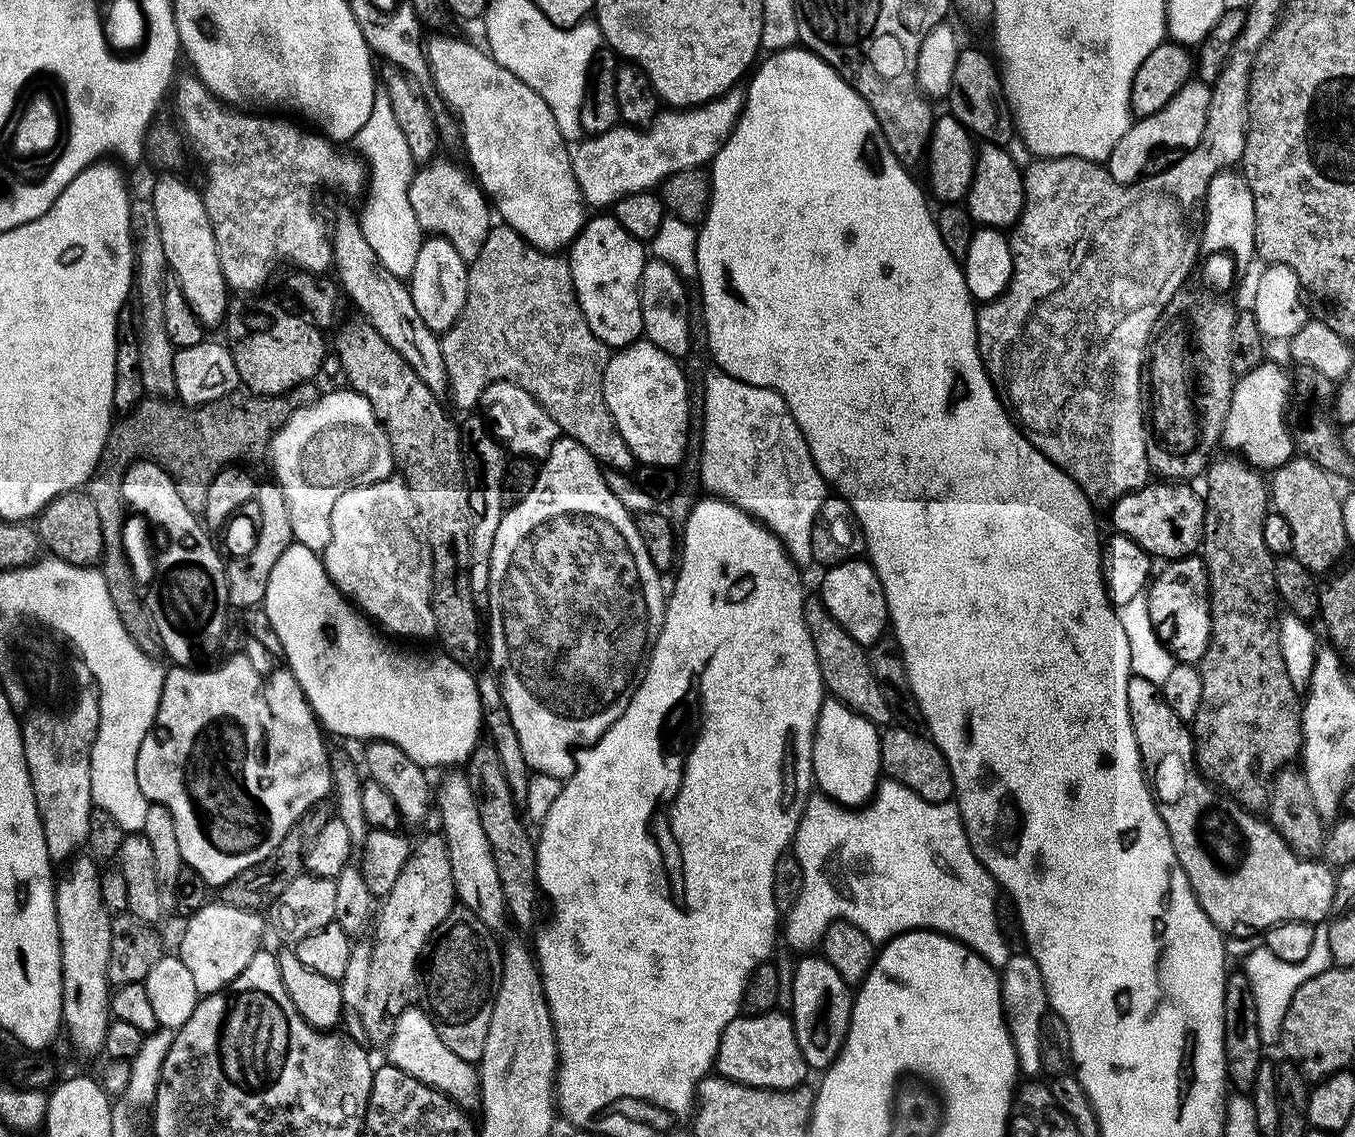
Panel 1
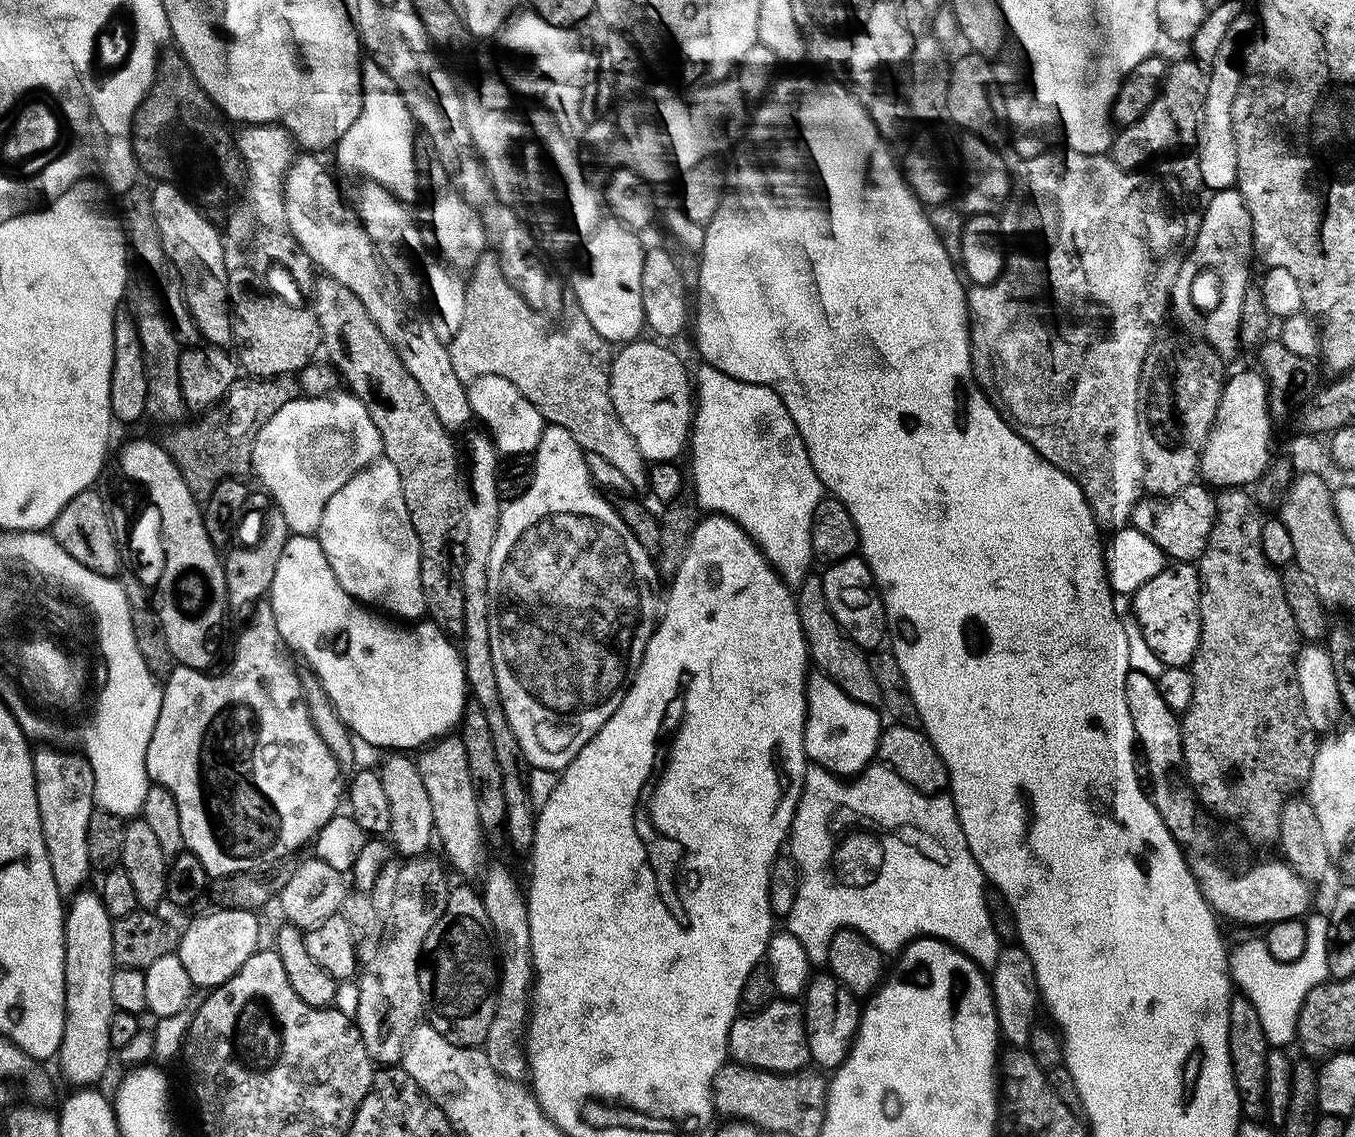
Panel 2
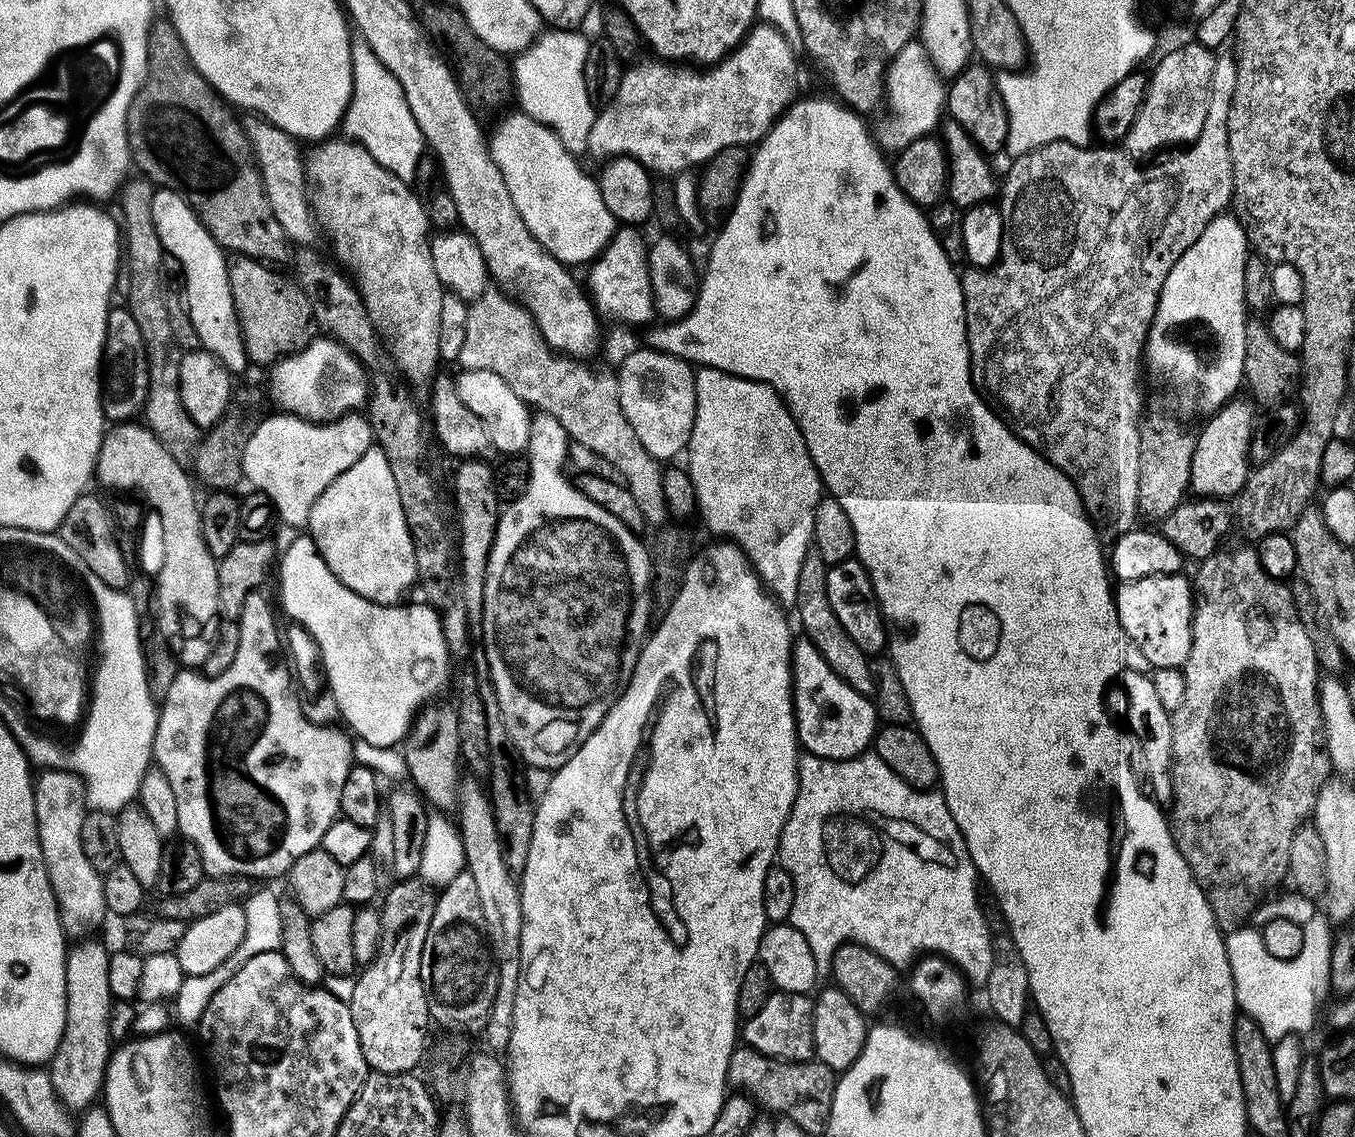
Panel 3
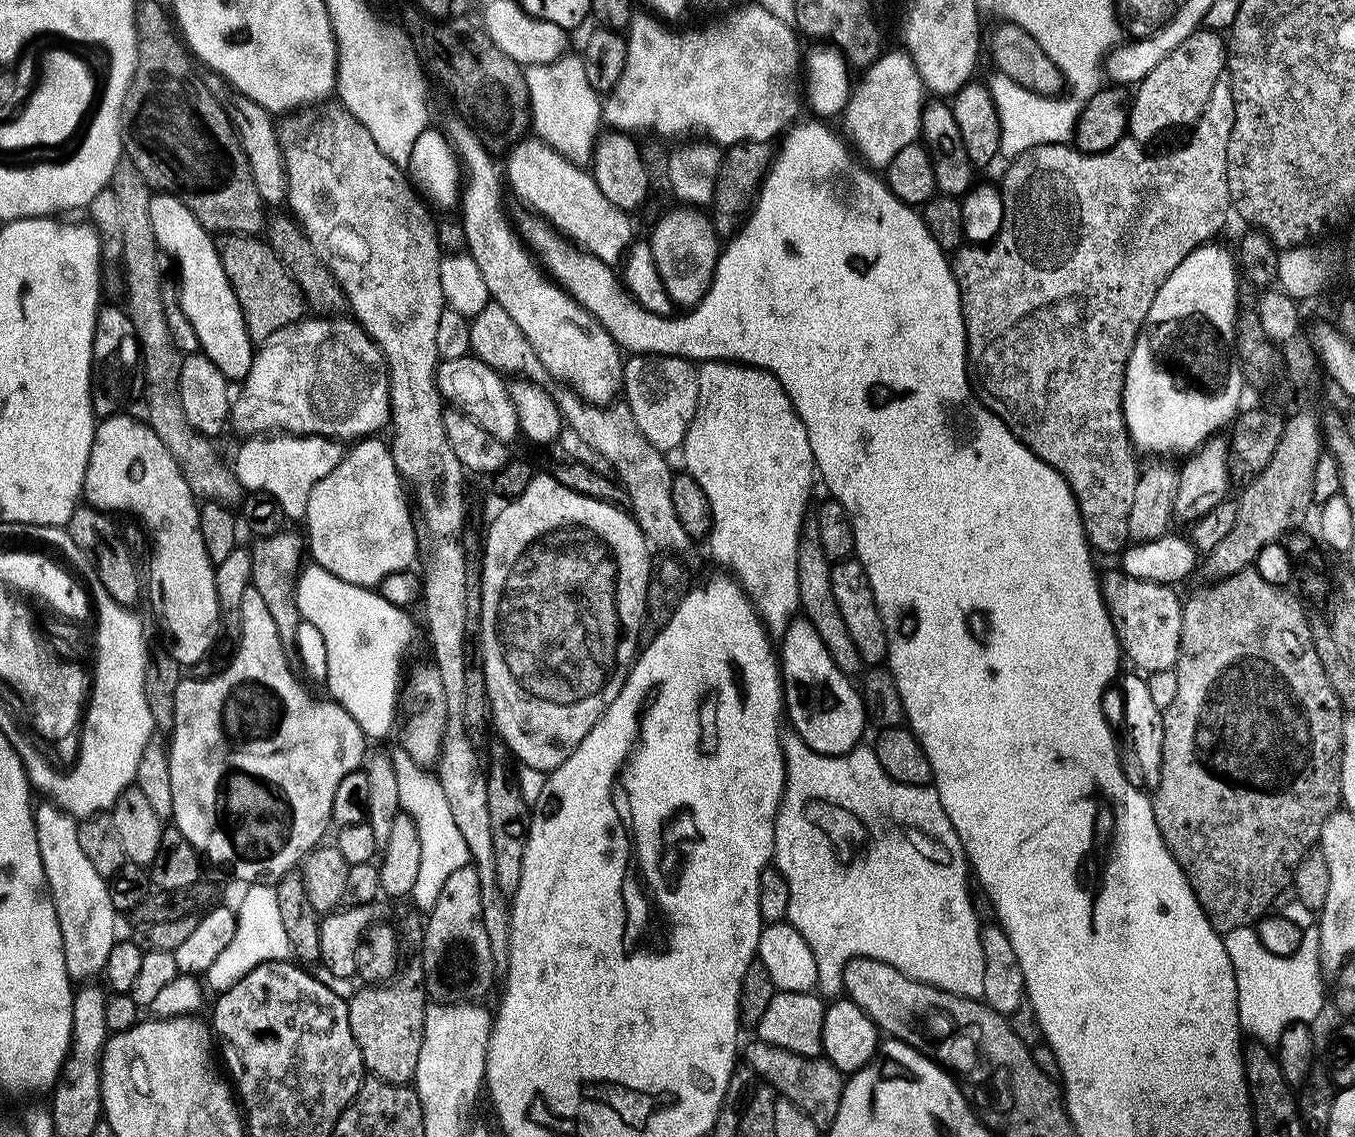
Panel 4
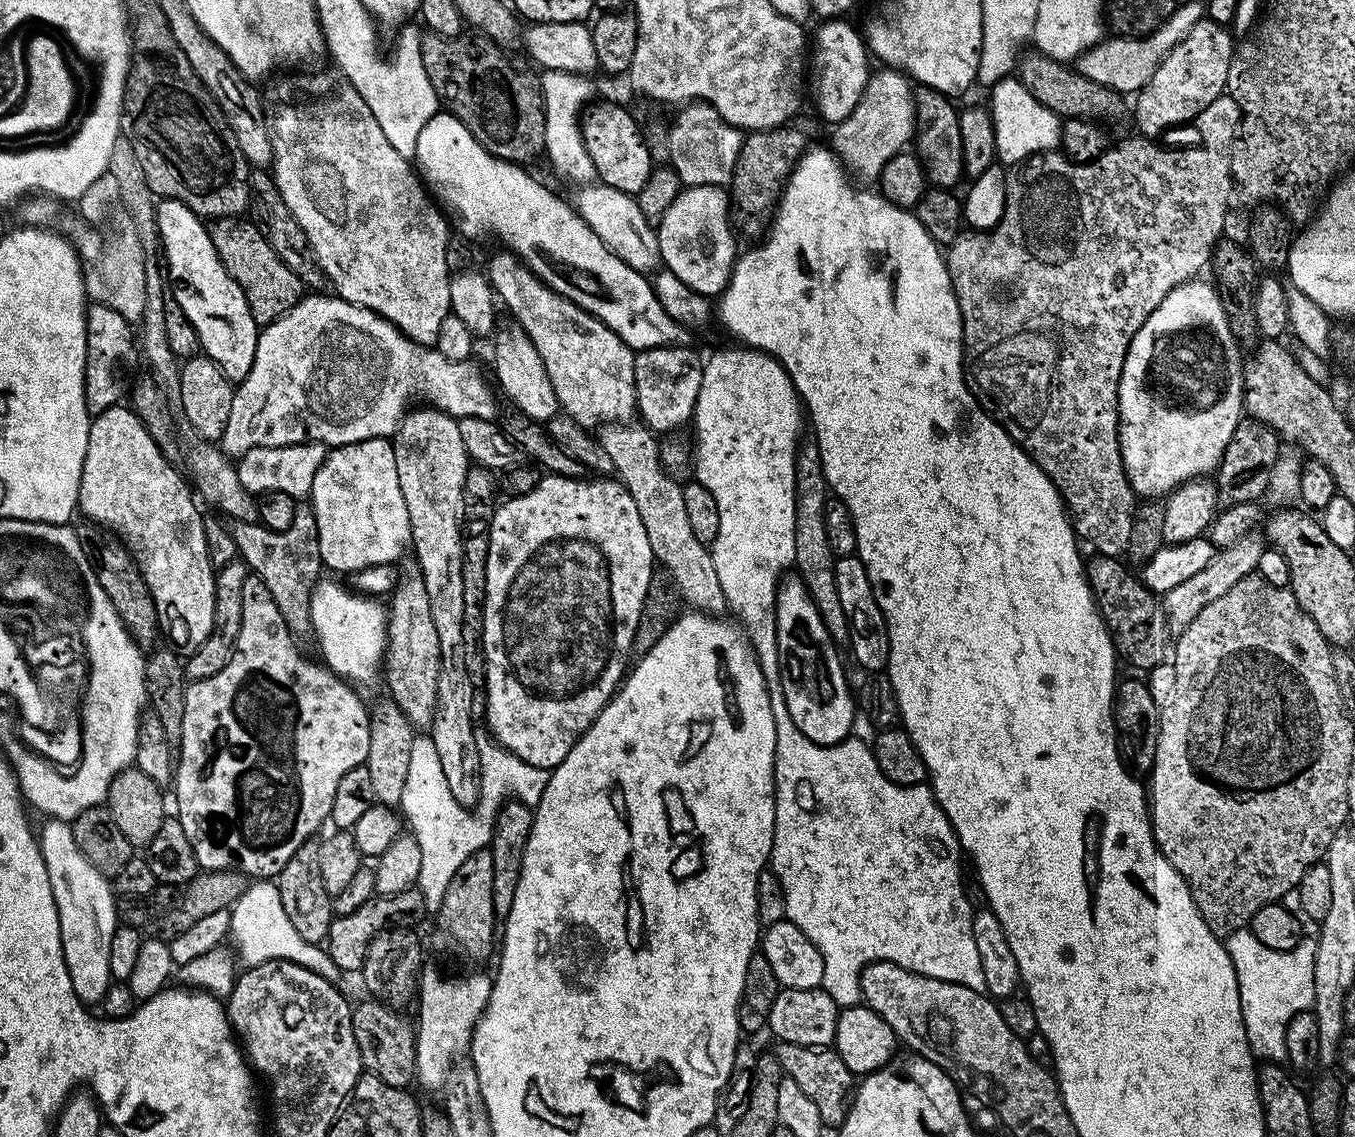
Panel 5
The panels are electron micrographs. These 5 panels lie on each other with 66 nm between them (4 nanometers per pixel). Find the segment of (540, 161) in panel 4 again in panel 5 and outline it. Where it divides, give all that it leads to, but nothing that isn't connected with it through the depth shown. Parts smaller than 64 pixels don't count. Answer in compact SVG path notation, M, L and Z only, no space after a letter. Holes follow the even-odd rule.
M599 182L589 183L577 192L580 193L576 196L576 202L574 201L576 212L588 223L590 230L594 230L598 238L602 238L604 245L615 256L622 258L622 262L626 262L636 272L652 274L661 267L656 228L646 222L635 195Z

